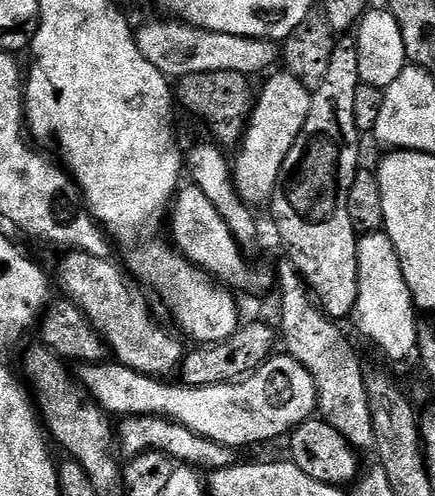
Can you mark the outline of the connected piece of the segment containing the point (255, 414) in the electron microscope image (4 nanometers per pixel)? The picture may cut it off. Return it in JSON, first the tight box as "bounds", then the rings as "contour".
{"bounds":[80,354,318,450],"contour":[[[289,354],[271,356],[251,376],[243,376],[240,380],[233,380],[231,384],[199,388],[181,382],[170,384],[174,382],[167,382],[156,376],[145,376],[117,362],[81,365],[80,383],[90,391],[90,397],[110,413],[111,417],[163,416],[166,420],[174,420],[180,426],[192,430],[192,434],[200,434],[200,438],[208,438],[225,448],[235,450],[250,448],[253,444],[266,444],[269,440],[280,439],[281,436],[282,439],[289,437],[295,428],[299,428],[305,420],[315,415],[318,407],[318,391],[312,374],[308,374],[305,366],[296,362],[296,358]]]}

